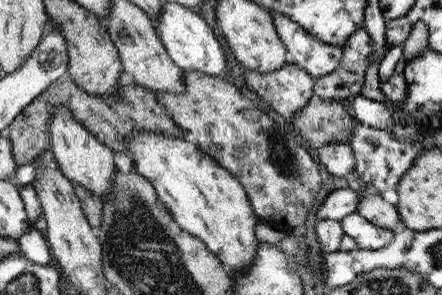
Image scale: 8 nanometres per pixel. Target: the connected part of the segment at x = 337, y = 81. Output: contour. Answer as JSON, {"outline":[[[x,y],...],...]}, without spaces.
{"outline":[[[360,27],[358,31],[354,31],[342,45],[342,59],[332,73],[324,75],[324,77],[315,78],[313,95],[322,97],[322,99],[333,99],[341,102],[347,102],[360,96],[362,86],[364,86],[364,78],[366,78],[366,67],[370,64],[370,60],[374,58],[372,53],[372,39],[366,31],[366,27]]]}

